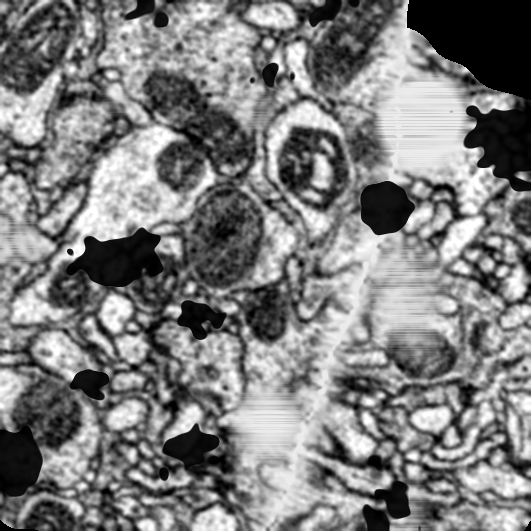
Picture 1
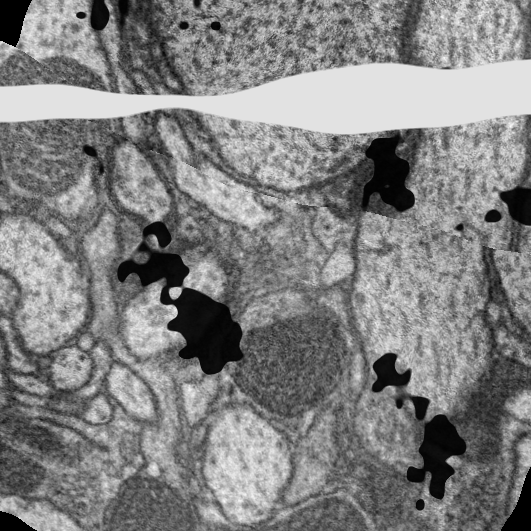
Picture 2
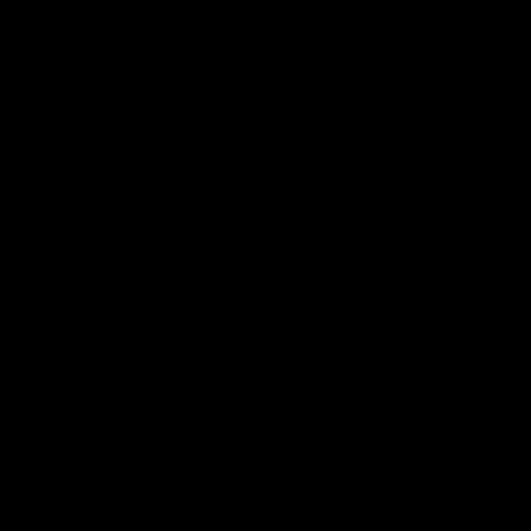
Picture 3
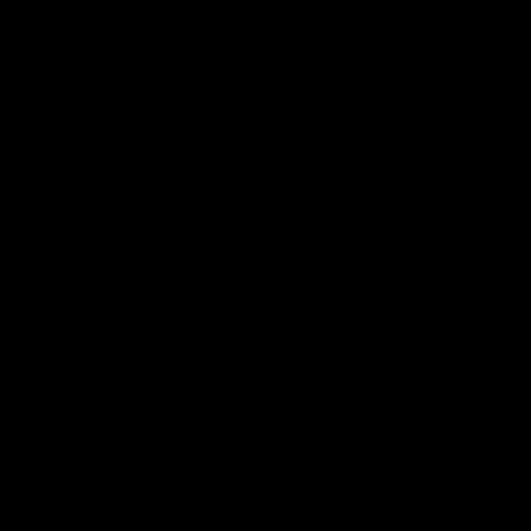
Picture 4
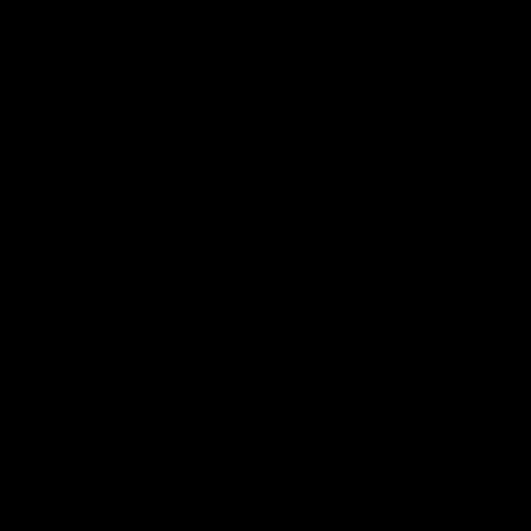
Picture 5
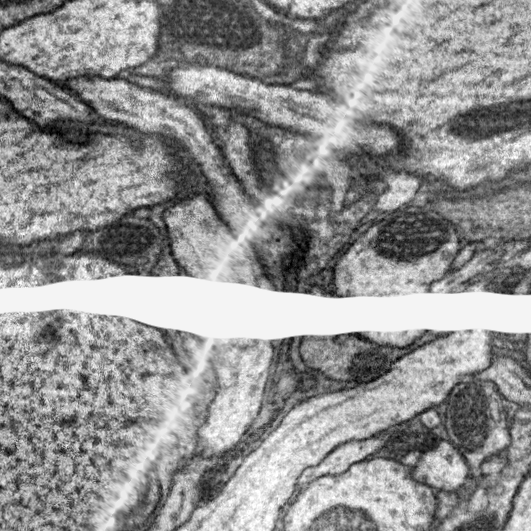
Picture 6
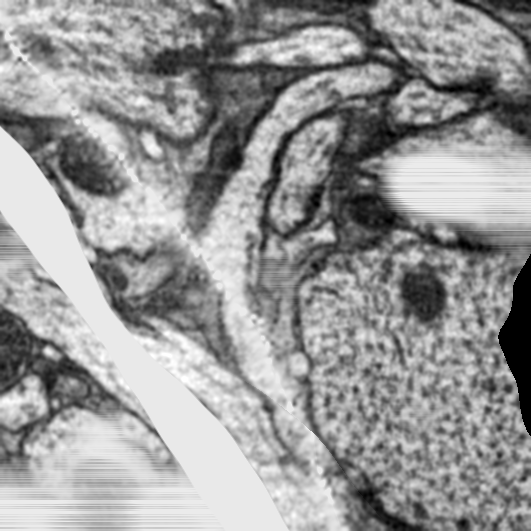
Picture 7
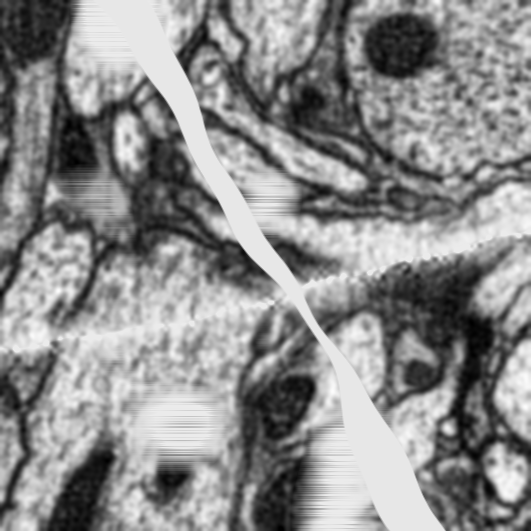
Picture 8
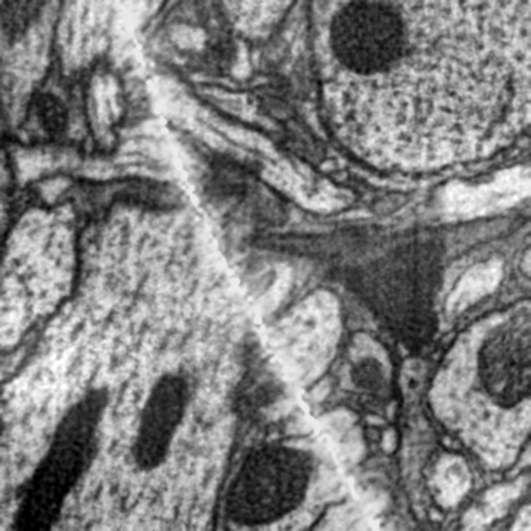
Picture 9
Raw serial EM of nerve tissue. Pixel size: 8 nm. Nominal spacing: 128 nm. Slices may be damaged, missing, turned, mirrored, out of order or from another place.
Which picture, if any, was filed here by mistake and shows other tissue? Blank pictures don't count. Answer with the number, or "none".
1

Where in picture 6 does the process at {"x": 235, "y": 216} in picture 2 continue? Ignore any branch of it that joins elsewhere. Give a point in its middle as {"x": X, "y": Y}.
{"x": 199, "y": 235}

